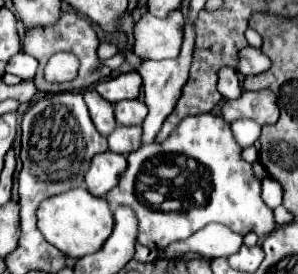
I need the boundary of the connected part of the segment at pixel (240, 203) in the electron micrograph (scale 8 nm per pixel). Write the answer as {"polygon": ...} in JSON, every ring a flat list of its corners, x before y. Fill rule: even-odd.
{"polygon":[[213,113,185,117,163,143,141,145,127,155,127,163,127,171,107,195,107,201,111,207,129,205,137,213,139,243,145,247,161,251,173,241,191,237,209,223,223,223,239,235,253,231,259,237,269,235,277,227,273,211,261,199,261,181,253,175,251,165,241,159,241,147,235,143,231,127,223,117],[151,159,179,165,181,175,171,181,145,175,145,161]]}

